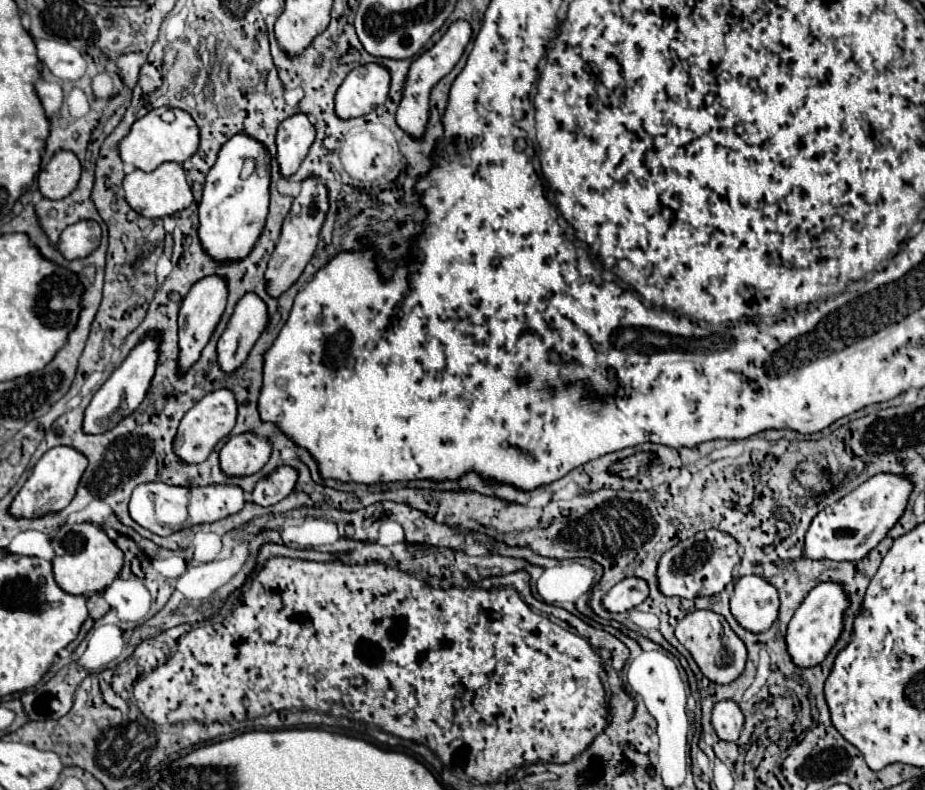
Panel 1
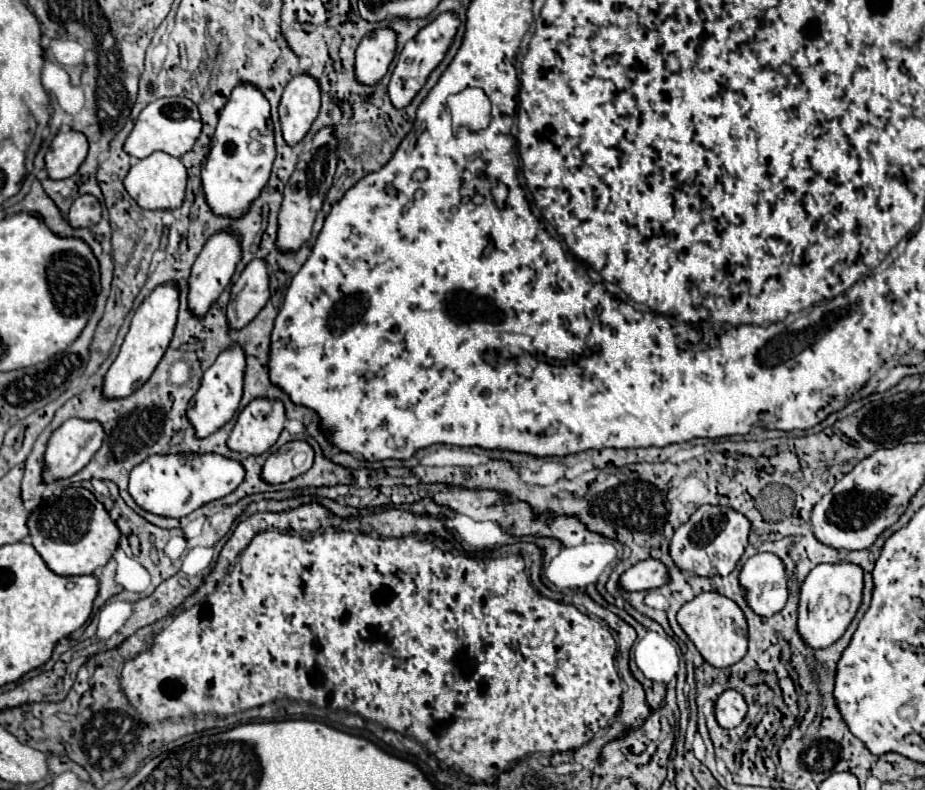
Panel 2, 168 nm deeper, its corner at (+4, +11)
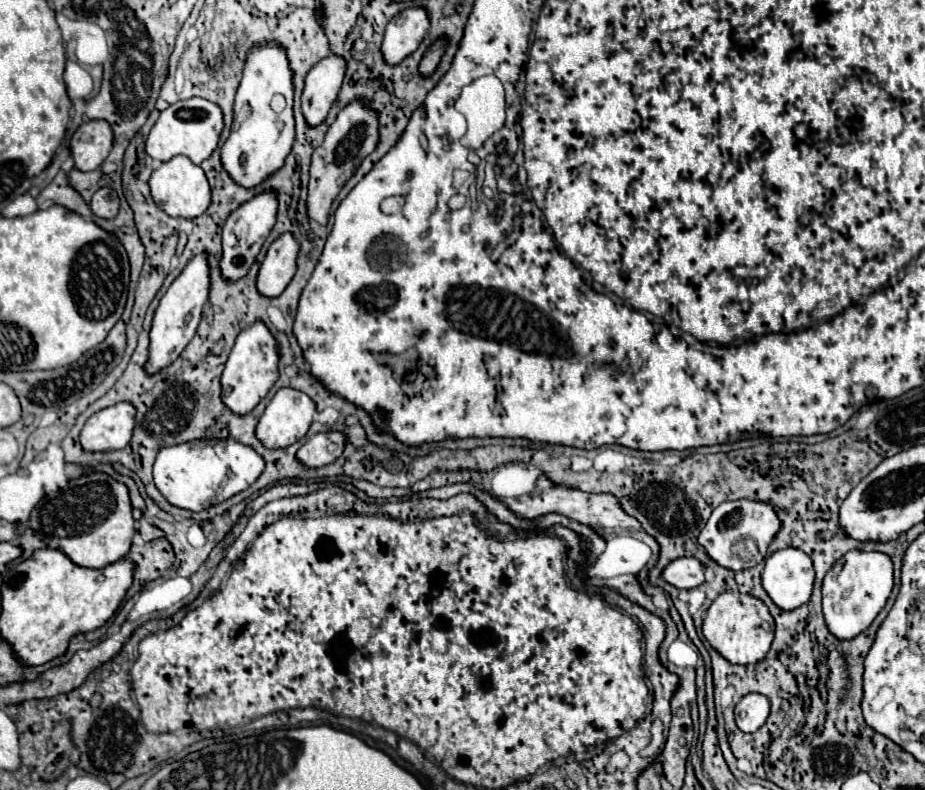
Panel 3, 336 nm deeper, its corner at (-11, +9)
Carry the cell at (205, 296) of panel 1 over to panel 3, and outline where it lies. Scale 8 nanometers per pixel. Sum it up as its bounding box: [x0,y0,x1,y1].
[220,190,278,278]

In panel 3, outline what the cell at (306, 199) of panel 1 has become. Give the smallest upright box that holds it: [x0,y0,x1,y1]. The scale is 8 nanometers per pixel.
[308,102,378,224]

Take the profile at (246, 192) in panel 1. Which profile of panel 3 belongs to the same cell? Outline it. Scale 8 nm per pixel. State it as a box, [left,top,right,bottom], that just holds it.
[222,42,294,188]

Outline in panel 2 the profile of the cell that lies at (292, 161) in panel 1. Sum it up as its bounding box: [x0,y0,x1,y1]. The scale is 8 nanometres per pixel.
[279,74,321,144]

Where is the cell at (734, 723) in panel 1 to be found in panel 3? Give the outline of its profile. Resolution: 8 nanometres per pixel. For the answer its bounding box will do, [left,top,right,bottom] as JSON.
[736,694,770,732]

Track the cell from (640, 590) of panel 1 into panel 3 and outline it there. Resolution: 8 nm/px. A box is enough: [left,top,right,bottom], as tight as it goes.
[662,558,706,590]

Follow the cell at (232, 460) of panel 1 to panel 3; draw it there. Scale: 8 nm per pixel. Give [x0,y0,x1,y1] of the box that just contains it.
[256,388,316,448]

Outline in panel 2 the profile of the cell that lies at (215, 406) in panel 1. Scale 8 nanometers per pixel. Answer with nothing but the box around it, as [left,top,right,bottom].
[187,346,245,438]

